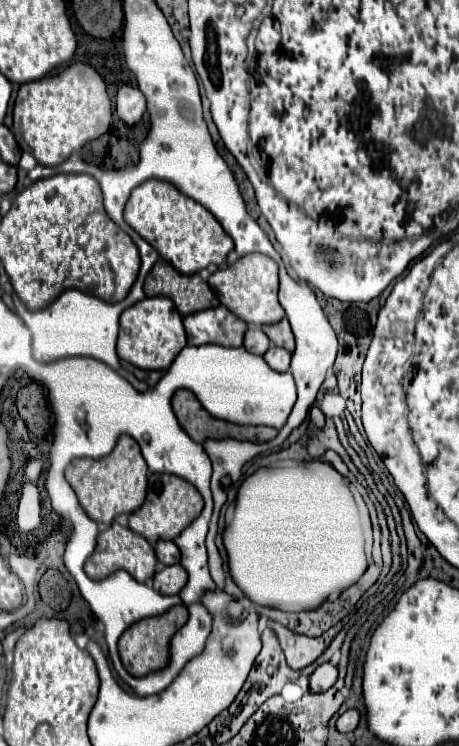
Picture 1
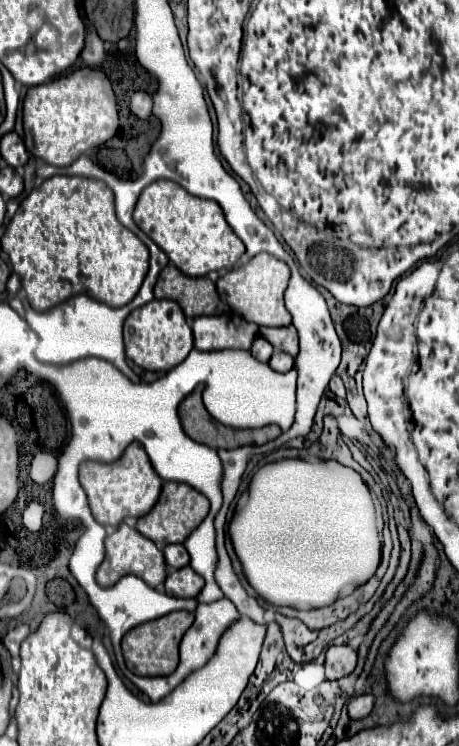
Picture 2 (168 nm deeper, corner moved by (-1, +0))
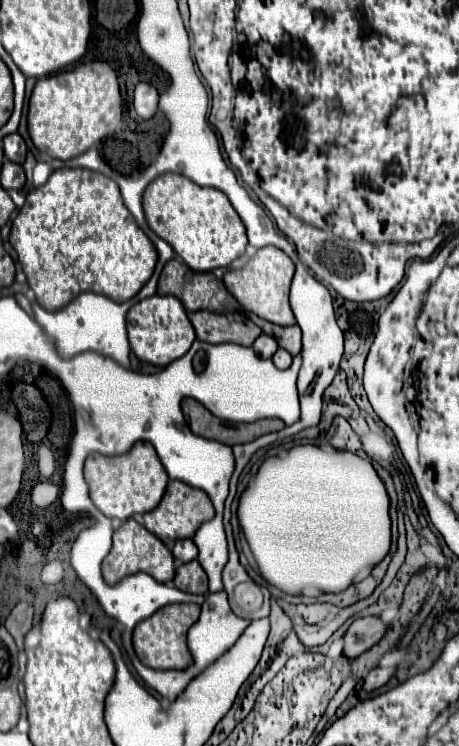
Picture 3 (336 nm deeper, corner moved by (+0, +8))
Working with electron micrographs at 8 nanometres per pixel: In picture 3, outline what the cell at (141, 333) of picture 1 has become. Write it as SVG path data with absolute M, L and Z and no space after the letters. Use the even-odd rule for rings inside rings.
M154 294L146 300L140 300L128 310L126 328L128 328L128 340L132 352L140 360L150 362L154 366L168 366L172 360L184 356L196 338L182 302L178 302L178 298L174 296Z

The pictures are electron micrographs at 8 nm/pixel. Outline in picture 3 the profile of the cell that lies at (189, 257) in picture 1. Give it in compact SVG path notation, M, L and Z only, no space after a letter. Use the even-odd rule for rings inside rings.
M166 172L150 182L144 192L142 206L148 226L196 272L210 272L218 266L230 266L232 260L244 254L248 244L244 224L232 210L228 196L216 188L202 188L186 176Z

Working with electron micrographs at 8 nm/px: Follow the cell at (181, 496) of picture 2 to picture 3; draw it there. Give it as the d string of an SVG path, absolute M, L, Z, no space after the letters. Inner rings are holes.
M170 480L160 504L152 512L144 514L144 526L170 548L180 538L192 538L194 532L198 530L198 526L202 522L210 520L212 516L214 516L214 508L212 508L212 502L204 490L192 488L180 480Z

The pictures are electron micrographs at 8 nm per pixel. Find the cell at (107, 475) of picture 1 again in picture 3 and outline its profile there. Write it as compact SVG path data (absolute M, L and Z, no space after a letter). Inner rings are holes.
M136 442L132 450L120 456L88 456L84 464L84 478L90 486L90 498L94 506L108 518L118 520L128 520L136 512L144 514L154 510L168 484L168 474L160 464L154 446L148 442Z

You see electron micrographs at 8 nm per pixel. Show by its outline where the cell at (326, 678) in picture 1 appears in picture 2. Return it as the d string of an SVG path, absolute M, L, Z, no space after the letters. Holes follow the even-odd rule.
M347 644L329 646L327 660L325 660L325 676L327 680L337 680L349 676L357 666L357 648Z

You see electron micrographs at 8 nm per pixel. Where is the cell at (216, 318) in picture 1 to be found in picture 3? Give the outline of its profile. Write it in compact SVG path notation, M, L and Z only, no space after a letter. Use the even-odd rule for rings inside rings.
M208 310L188 312L188 318L196 330L198 340L220 344L220 342L234 342L242 346L252 346L252 342L262 334L258 326L246 316L246 322L242 316L236 314L216 314Z

